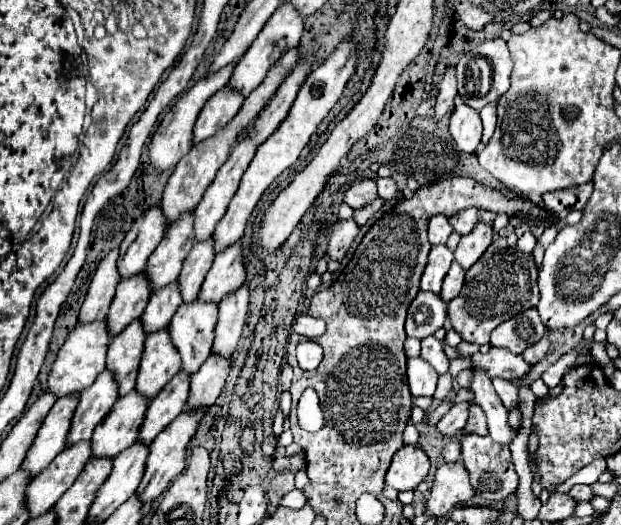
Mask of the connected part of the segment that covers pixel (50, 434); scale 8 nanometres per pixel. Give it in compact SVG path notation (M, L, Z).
M66 396L58 400L48 412L48 418L42 422L34 444L26 452L26 458L20 466L20 470L24 470L30 480L38 476L38 472L42 472L64 450L64 442L68 436L76 404L78 396Z

